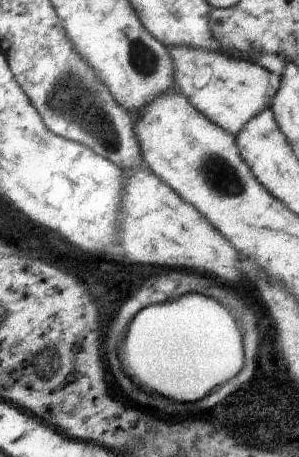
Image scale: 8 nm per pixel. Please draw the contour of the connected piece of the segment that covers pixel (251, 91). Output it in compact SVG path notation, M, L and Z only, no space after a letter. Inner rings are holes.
M167 46L172 59L175 88L183 94L209 121L232 133L233 137L239 130L263 108L269 108L274 90L271 89L271 72L255 62L241 57L229 56L221 51L209 51L187 46Z

